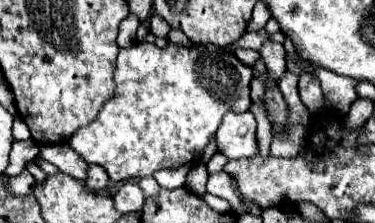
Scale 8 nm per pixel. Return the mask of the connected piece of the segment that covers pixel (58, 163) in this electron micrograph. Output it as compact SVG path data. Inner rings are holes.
M68 144L41 145L39 157L55 165L63 173L85 181L87 163Z

